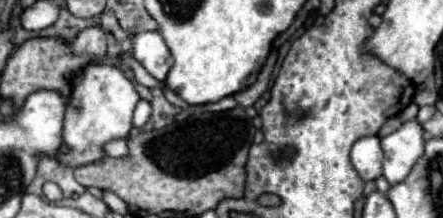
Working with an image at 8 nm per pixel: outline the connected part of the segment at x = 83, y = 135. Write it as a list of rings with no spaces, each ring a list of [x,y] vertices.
[[[97,62],[87,66],[85,78],[81,84],[75,86],[71,106],[65,114],[63,146],[67,148],[67,152],[61,152],[57,156],[57,162],[69,168],[99,162],[105,156],[103,146],[107,142],[129,136],[129,130],[133,128],[131,118],[137,102],[139,94],[135,92],[135,86],[125,78],[125,74],[119,68]]]

